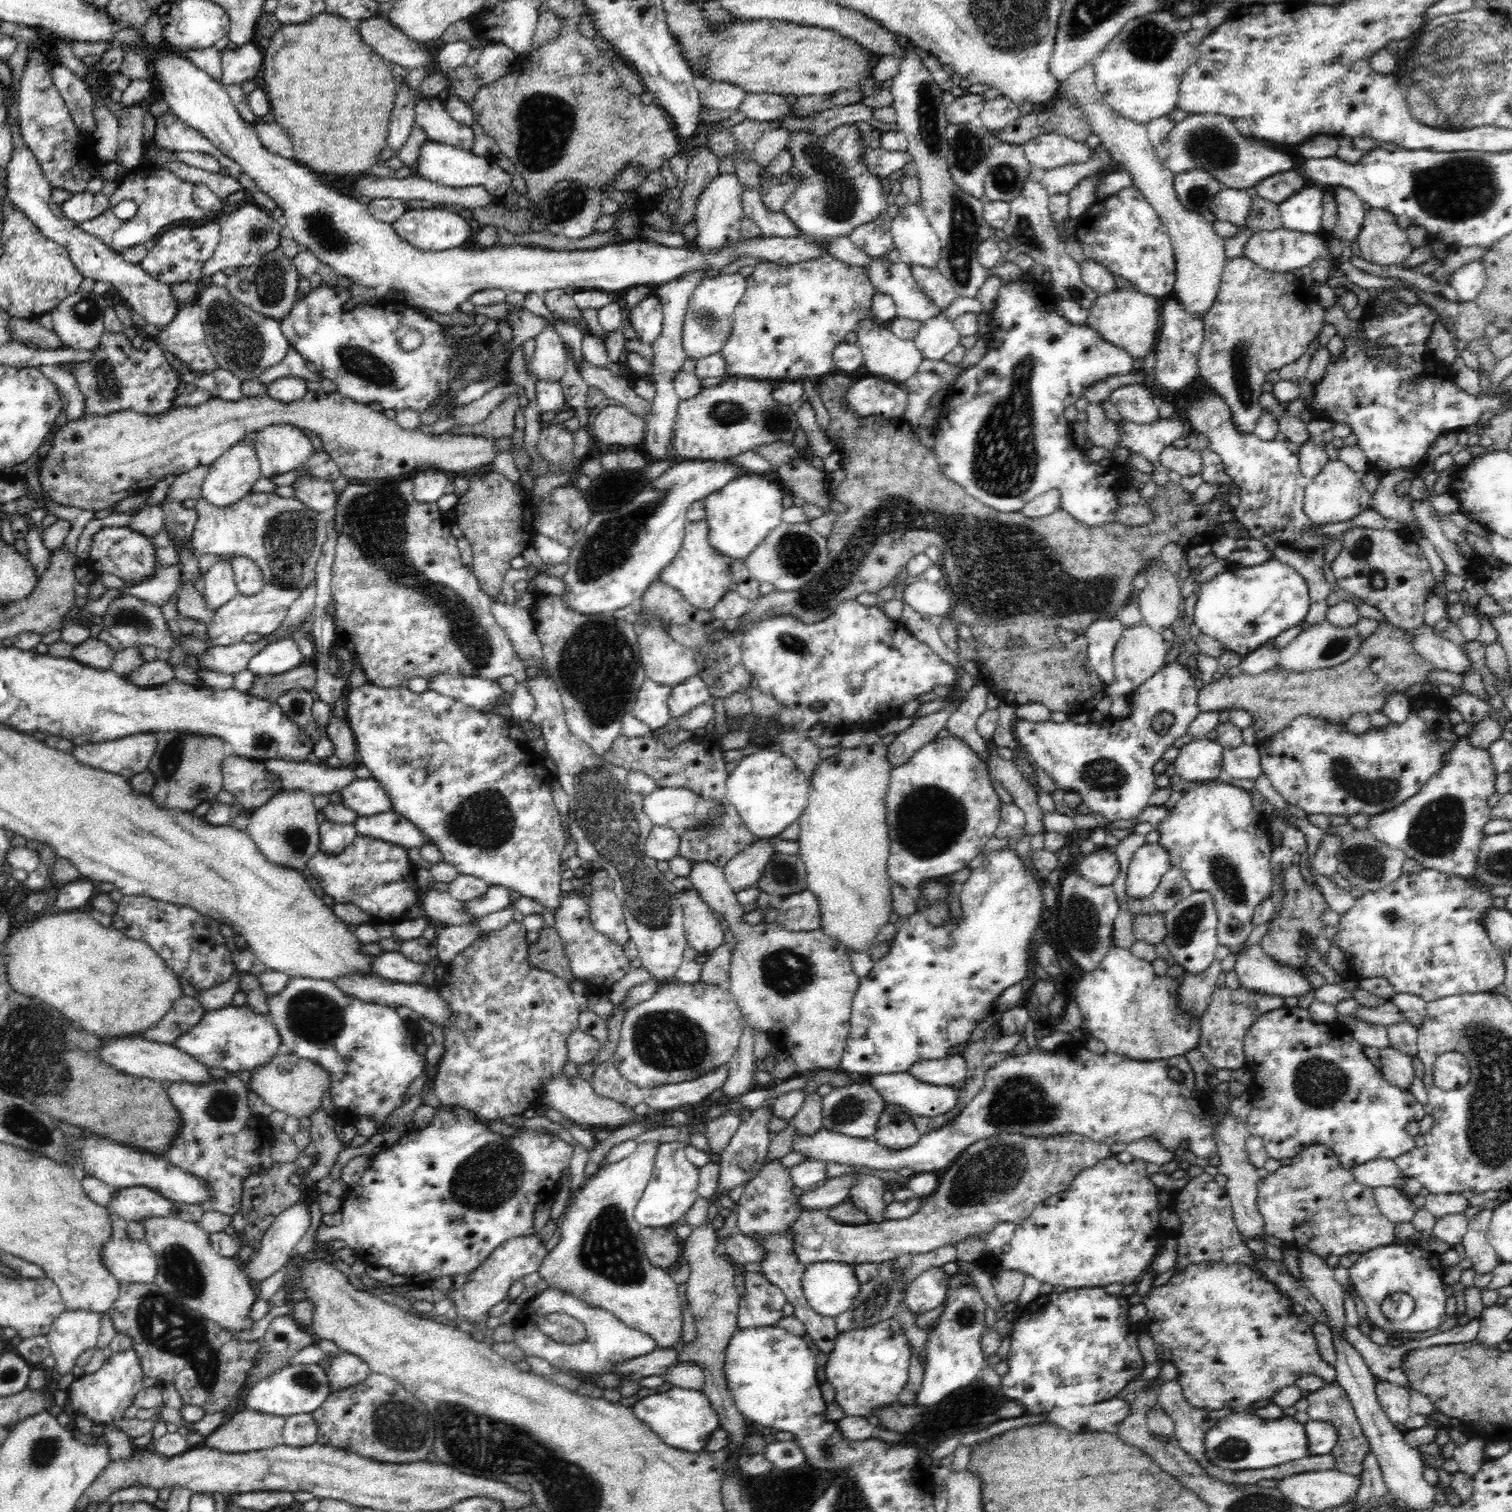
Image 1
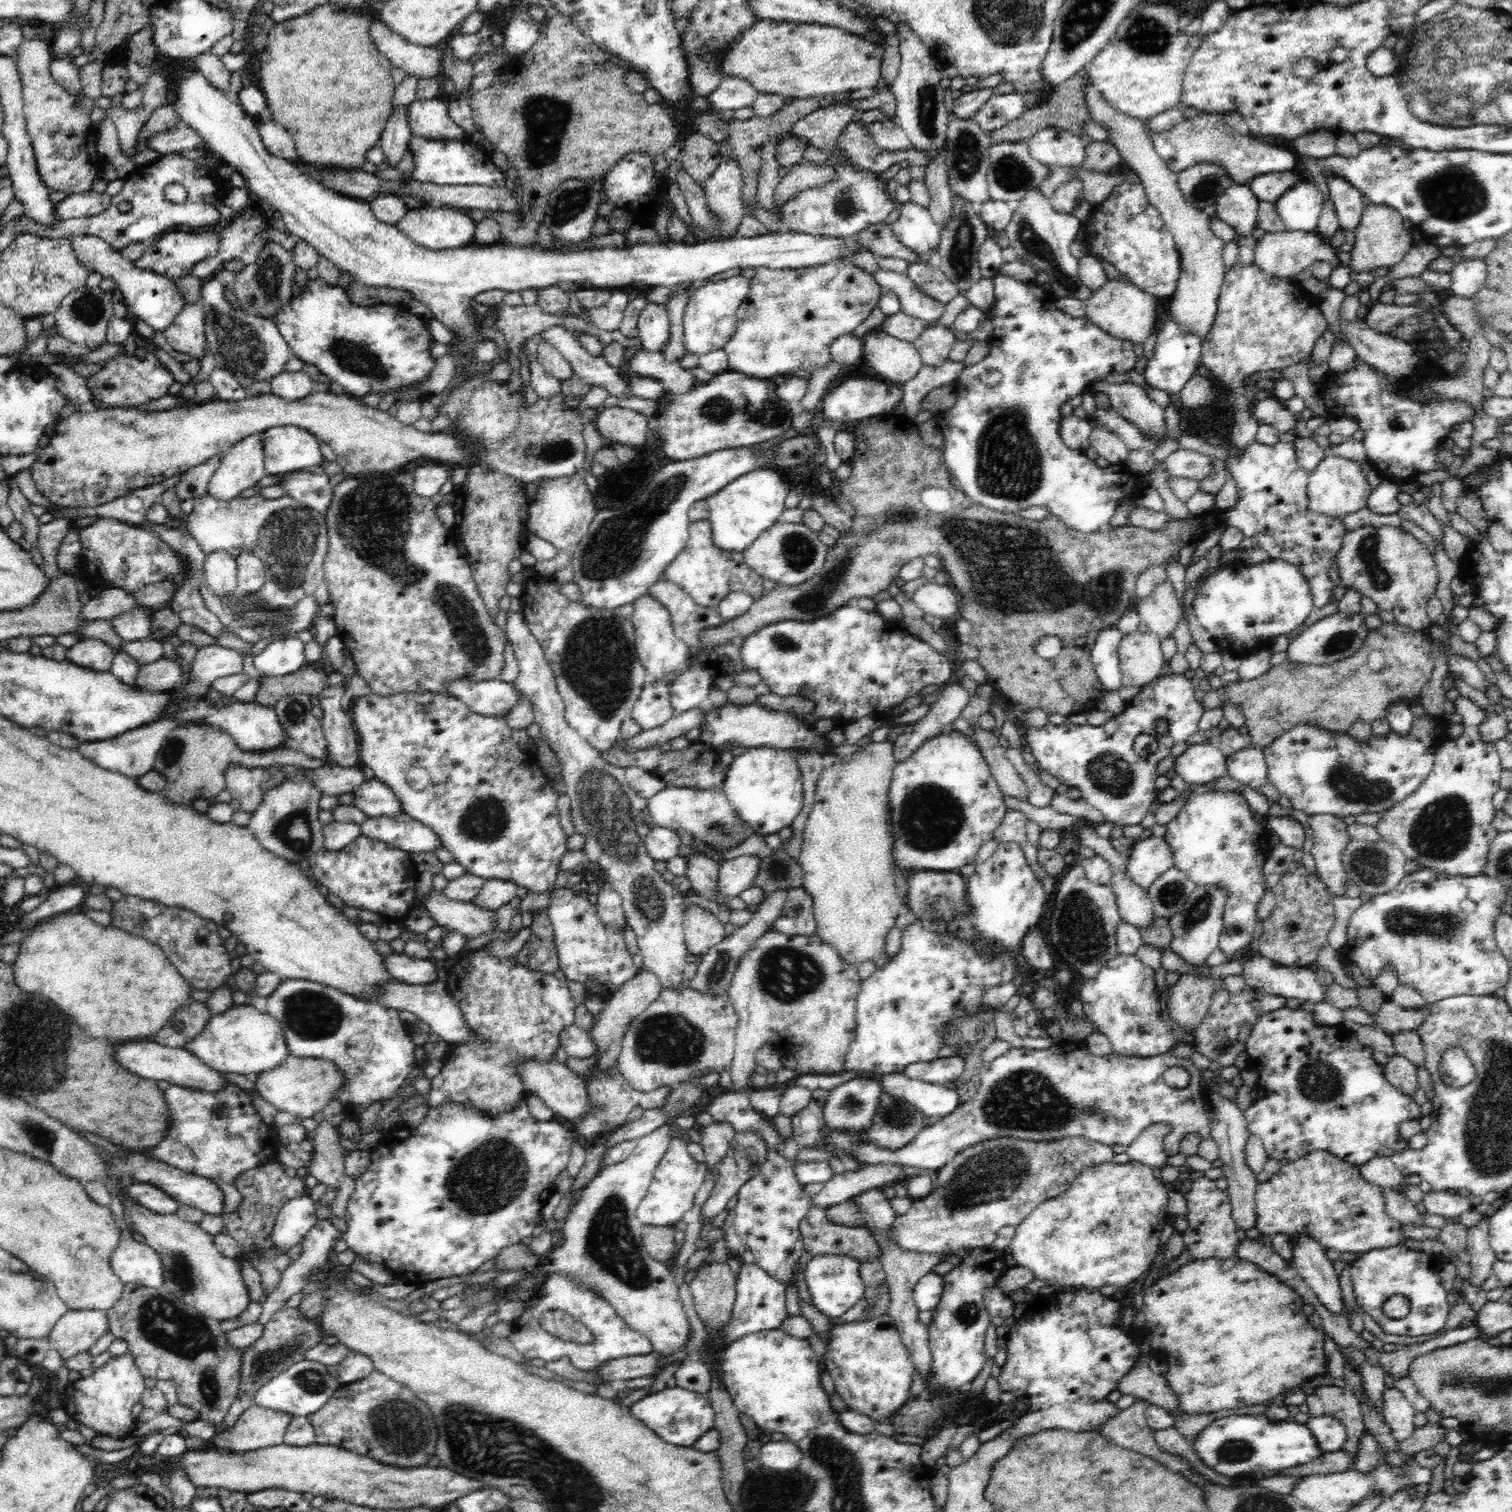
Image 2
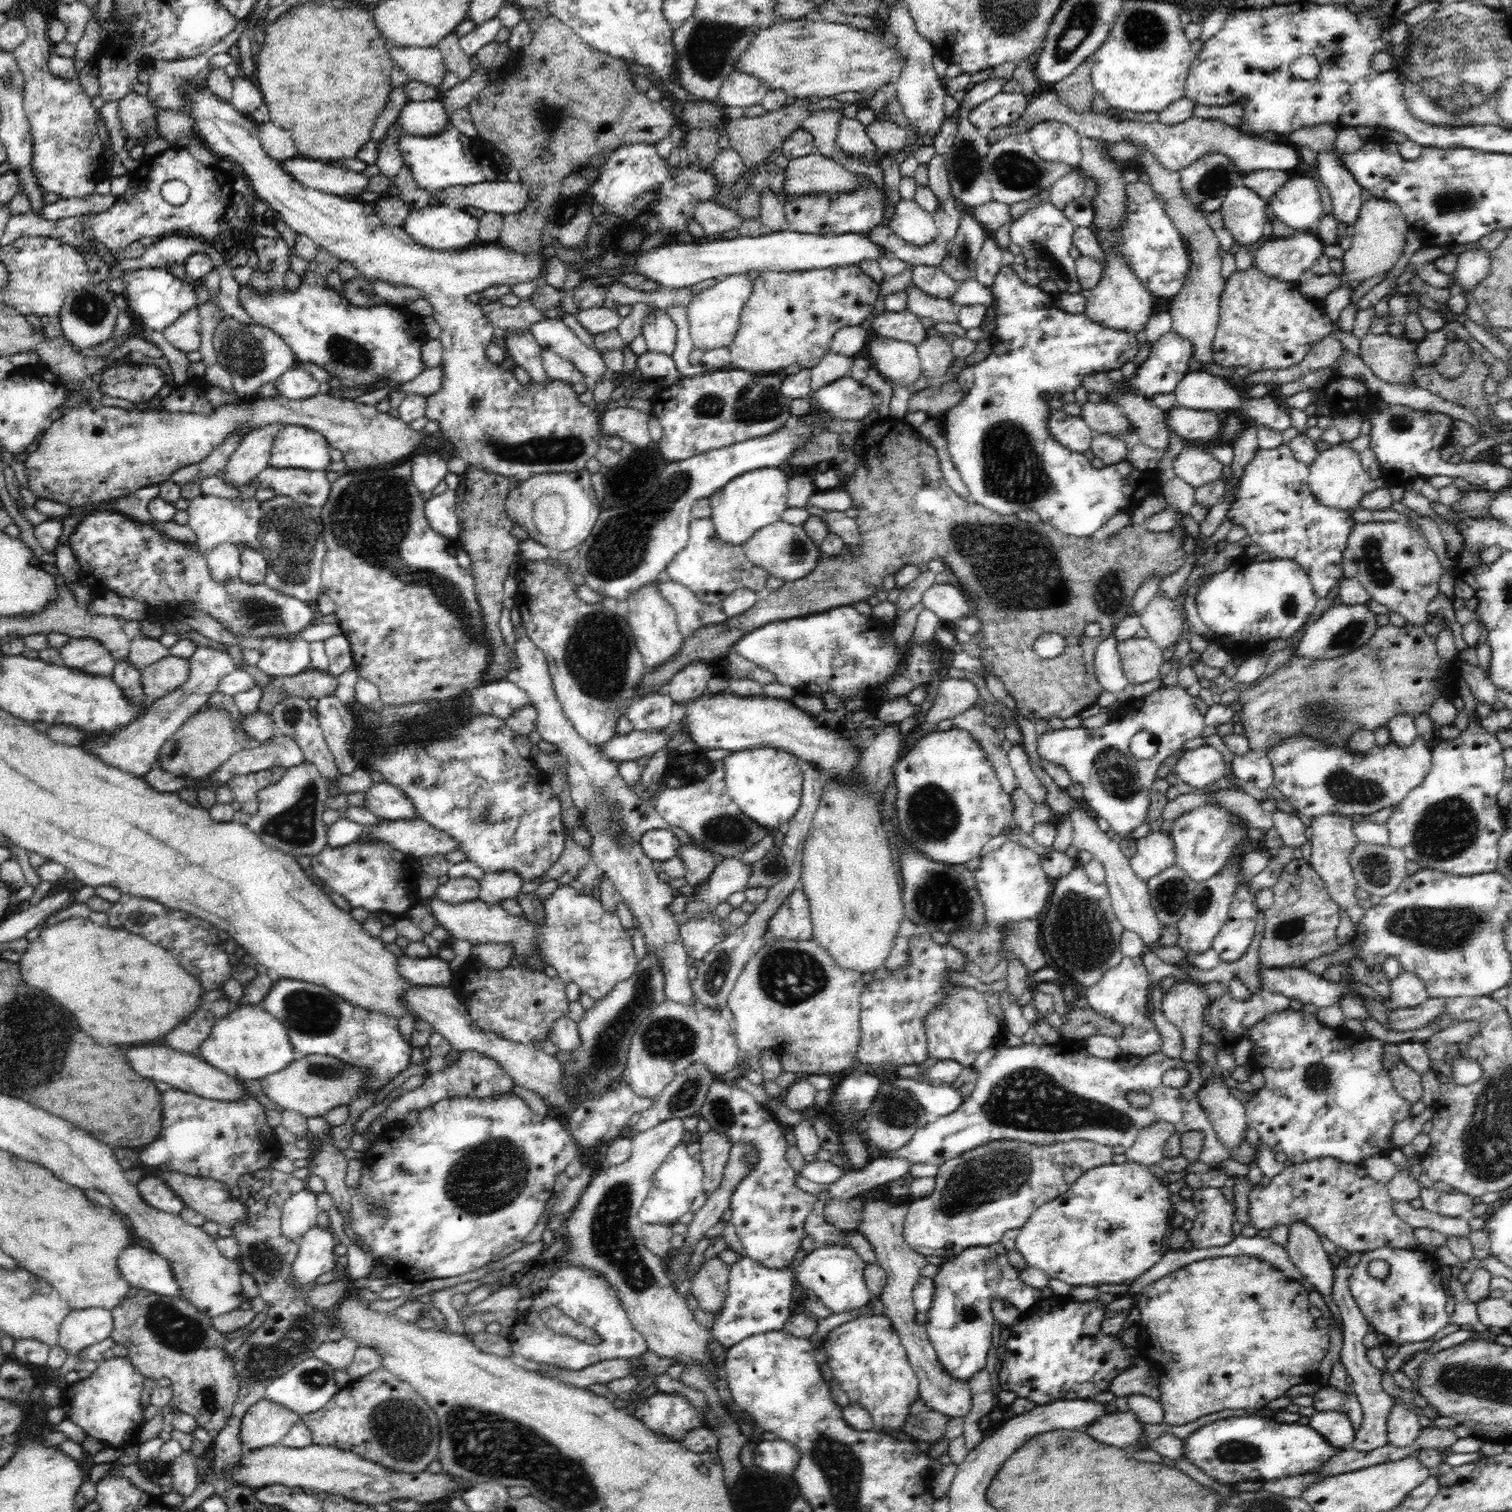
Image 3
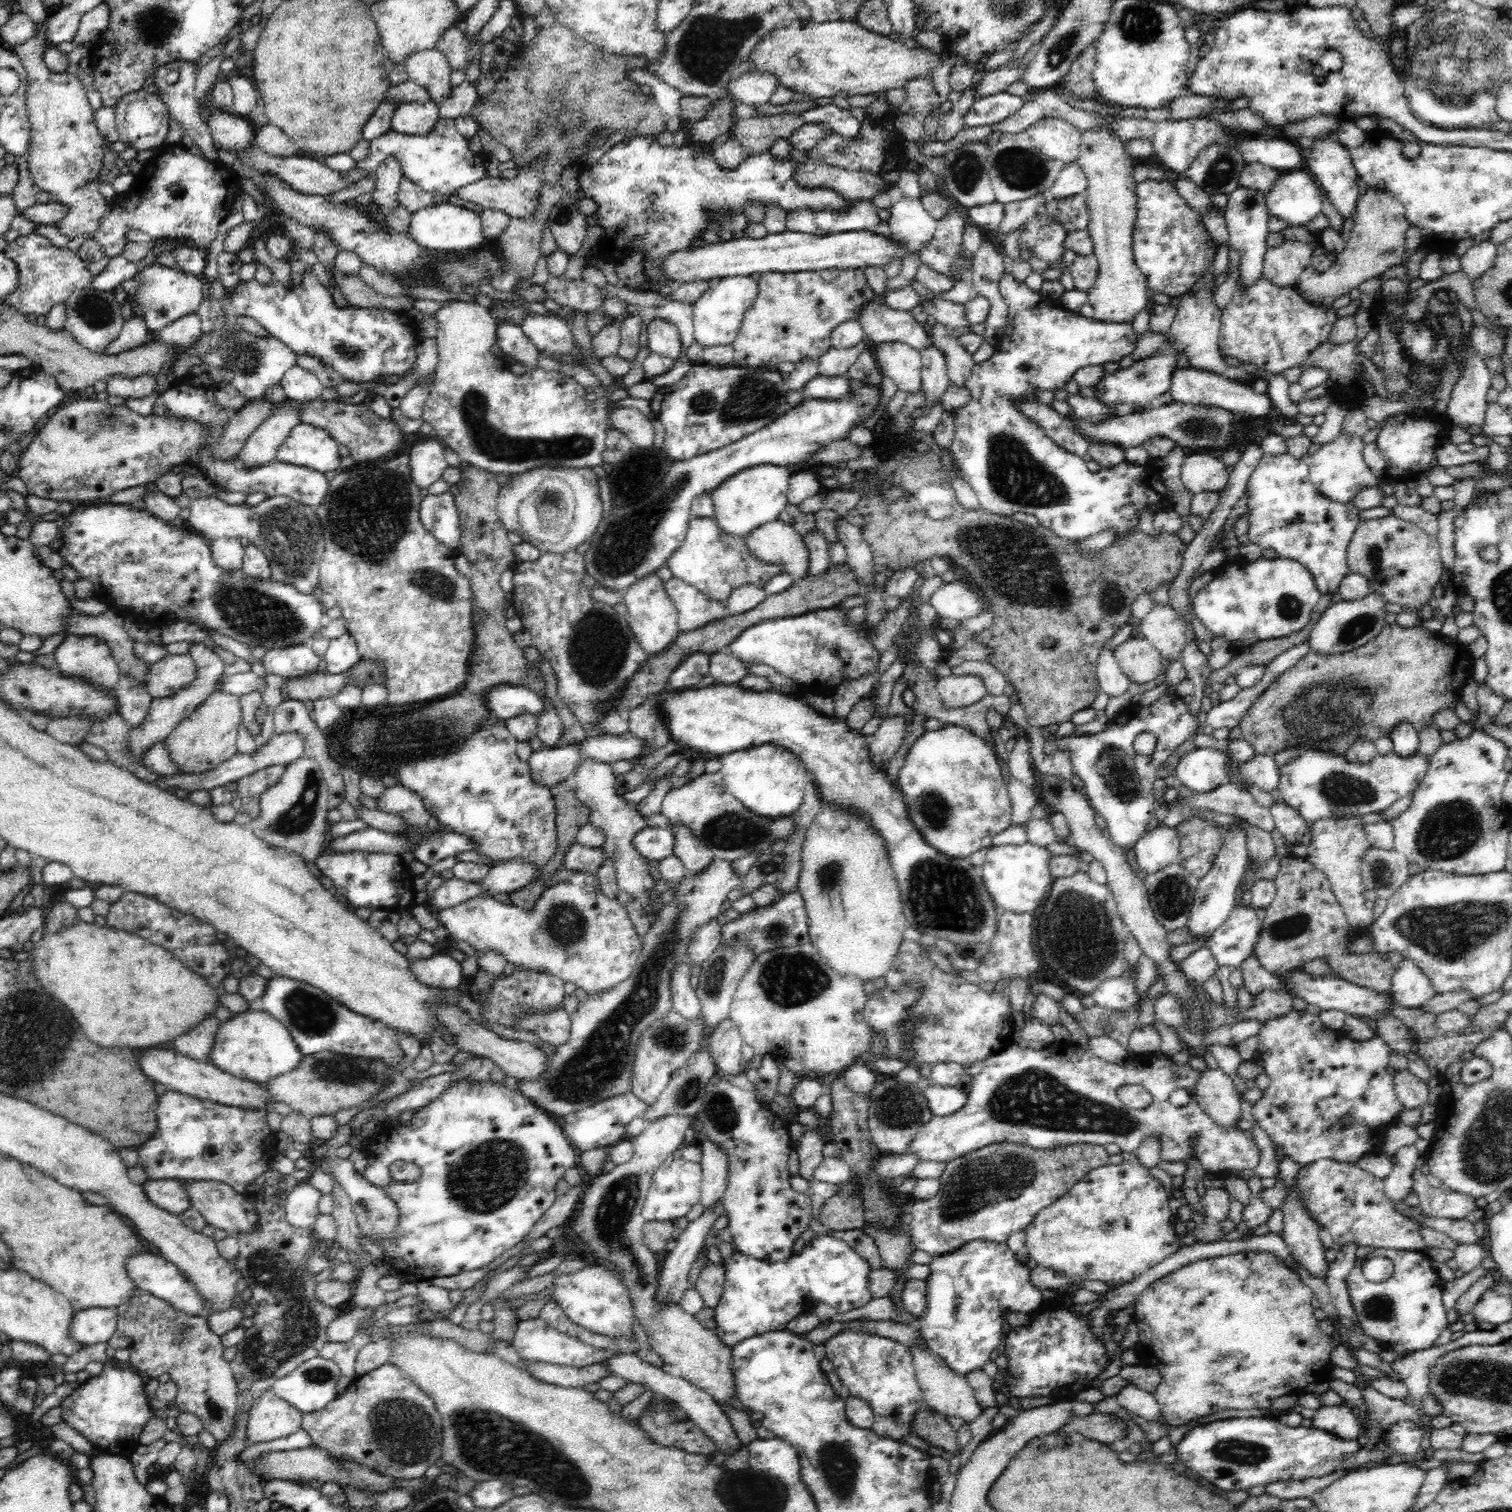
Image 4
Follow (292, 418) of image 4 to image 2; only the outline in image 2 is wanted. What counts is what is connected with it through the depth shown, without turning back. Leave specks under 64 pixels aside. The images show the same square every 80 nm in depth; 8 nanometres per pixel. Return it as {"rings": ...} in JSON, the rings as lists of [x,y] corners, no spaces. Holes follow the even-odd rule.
{"rings":[[[265,432],[246,436],[226,451],[210,477],[206,494],[220,501],[232,500],[266,476],[264,436]]]}

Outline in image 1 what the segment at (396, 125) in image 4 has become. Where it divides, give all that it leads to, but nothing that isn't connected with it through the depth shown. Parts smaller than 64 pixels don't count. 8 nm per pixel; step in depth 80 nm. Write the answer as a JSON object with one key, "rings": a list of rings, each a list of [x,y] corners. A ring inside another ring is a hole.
{"rings":[[[436,97],[420,100],[414,107],[415,124],[427,132],[430,141],[441,142],[458,149],[471,149],[474,132],[470,126],[452,119],[444,104]]]}

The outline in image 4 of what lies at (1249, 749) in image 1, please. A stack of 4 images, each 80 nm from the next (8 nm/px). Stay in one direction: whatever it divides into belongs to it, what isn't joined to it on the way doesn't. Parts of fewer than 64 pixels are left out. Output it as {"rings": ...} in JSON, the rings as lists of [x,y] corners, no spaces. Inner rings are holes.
{"rings":[[[1254,755],[1254,758],[1240,762],[1239,770],[1248,783],[1261,791],[1270,793],[1280,785],[1280,767],[1273,756]]]}

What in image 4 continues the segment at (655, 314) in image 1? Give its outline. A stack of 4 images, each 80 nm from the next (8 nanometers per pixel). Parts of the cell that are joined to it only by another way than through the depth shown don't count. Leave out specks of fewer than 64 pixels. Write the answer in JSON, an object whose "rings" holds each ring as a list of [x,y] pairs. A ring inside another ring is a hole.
{"rings":[[[655,318],[648,324],[648,349],[676,361],[683,350],[682,340],[676,326],[664,318]]]}

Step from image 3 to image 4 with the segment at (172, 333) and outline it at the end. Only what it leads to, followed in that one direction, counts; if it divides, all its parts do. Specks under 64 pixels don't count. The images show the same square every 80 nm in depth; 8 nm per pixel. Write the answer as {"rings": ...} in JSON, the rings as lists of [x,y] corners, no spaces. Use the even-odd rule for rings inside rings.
{"rings":[[[197,313],[186,314],[155,334],[156,339],[162,343],[185,349],[192,348],[203,334],[201,317]]]}

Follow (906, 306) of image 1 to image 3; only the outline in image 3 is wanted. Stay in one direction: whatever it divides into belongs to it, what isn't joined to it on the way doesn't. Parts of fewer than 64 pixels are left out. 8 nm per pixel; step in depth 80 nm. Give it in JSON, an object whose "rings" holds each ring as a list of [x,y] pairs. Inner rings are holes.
{"rings":[[[911,282],[904,291],[908,291],[908,311],[919,318],[932,318],[936,323],[957,323],[959,306],[952,300],[942,300],[919,289]]]}

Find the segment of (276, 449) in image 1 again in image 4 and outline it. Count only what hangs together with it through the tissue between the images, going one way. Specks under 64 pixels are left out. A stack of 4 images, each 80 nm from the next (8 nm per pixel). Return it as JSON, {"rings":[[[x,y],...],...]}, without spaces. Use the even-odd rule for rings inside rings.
{"rings":[[[301,422],[292,428],[279,447],[276,459],[321,473],[330,472],[339,468],[338,448],[336,440],[326,430]]]}

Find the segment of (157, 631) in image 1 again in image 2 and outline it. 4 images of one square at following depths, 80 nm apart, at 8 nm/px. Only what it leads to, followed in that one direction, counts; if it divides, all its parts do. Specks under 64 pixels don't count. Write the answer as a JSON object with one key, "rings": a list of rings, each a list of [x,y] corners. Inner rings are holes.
{"rings":[[[136,606],[130,612],[124,612],[120,616],[110,618],[114,631],[124,639],[124,642],[137,641],[140,639],[155,639],[152,637],[153,629],[158,627],[152,626],[153,614],[155,610],[147,607]]]}

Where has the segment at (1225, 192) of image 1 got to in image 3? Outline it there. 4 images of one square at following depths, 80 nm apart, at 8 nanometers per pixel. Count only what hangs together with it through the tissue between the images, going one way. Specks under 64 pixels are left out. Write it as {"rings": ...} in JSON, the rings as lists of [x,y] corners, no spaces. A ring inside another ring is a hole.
{"rings":[[[1238,185],[1228,190],[1223,197],[1221,214],[1227,231],[1236,244],[1252,246],[1263,237],[1266,224],[1266,208],[1269,201],[1246,185]]]}

